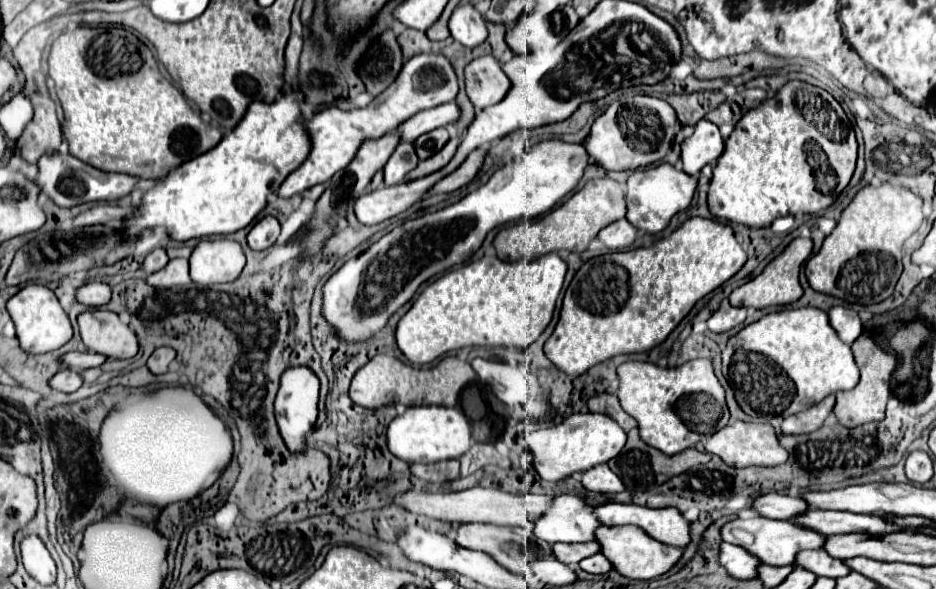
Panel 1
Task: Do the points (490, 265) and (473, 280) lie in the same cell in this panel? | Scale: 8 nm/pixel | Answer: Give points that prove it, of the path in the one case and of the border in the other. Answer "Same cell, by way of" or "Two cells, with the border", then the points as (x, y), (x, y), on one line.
Same cell, by way of (479, 271)

